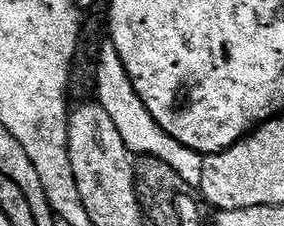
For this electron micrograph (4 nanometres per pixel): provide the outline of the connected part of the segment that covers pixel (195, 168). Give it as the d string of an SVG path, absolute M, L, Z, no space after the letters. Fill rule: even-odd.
M113 47L107 48L107 53L102 53L98 57L96 101L104 107L104 111L108 111L108 115L112 115L112 123L116 123L116 131L120 131L120 139L124 139L131 154L164 159L164 163L168 163L168 167L172 167L172 171L176 171L176 175L180 175L184 183L188 183L191 187L201 186L204 175L203 154L176 143L176 139L172 139L172 135L165 133L160 123L152 119L140 95L136 95L136 87L132 87L132 79L128 79L128 71L124 71L120 55Z

